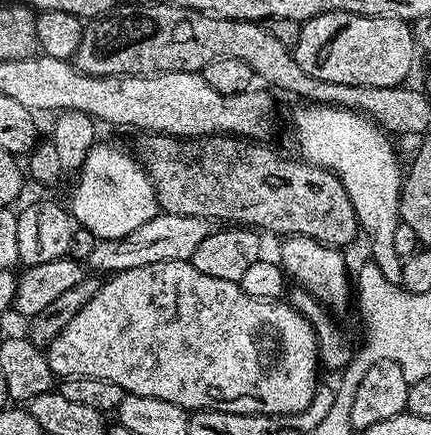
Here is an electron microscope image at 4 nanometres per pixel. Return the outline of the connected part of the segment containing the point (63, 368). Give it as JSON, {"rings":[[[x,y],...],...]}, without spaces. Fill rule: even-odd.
{"rings":[[[161,262],[160,264],[144,264],[144,268],[132,268],[119,274],[107,277],[102,283],[100,292],[68,320],[68,326],[60,332],[60,336],[48,348],[48,357],[52,372],[58,378],[66,378],[70,374],[84,376],[100,376],[100,380],[112,380],[112,384],[120,384],[126,394],[136,396],[156,396],[156,400],[168,400],[168,404],[176,404],[187,412],[196,410],[219,410],[220,412],[244,412],[245,414],[269,414],[285,416],[299,413],[312,403],[313,394],[320,385],[318,370],[320,361],[318,354],[317,334],[312,324],[294,309],[289,301],[271,300],[248,296],[237,282],[216,280],[212,276],[204,276],[189,262]]]}

